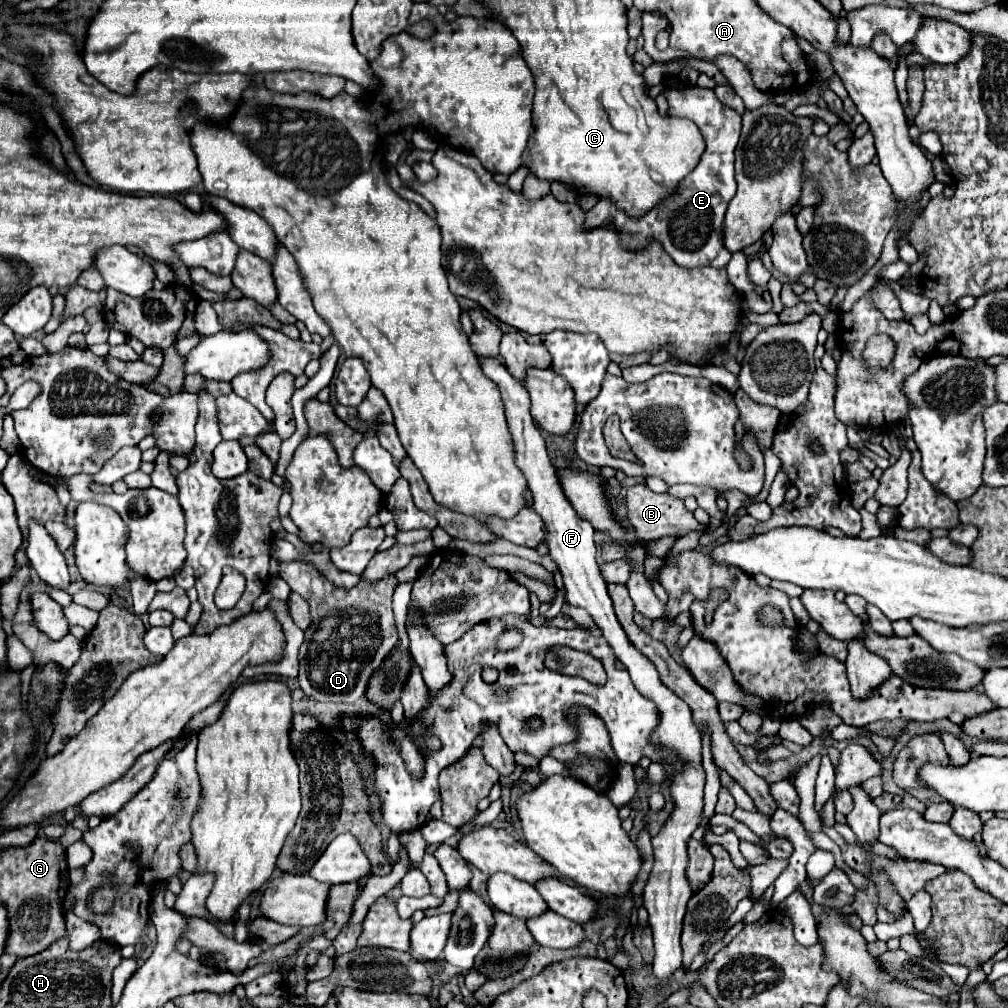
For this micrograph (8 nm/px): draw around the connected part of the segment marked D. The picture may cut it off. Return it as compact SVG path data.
M300 560L282 562L278 576L310 604L312 624L304 632L304 644L300 648L300 688L308 698L318 702L356 702L364 696L372 672L398 642L392 612L392 594L398 586L396 576L386 576L378 582L360 582L344 590L332 586L320 572Z

